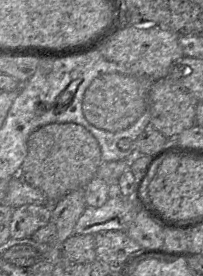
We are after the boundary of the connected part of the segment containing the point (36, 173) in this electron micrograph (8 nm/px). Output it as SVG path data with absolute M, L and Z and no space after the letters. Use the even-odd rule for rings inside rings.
M50 123L37 128L29 136L27 155L17 176L41 190L49 204L74 190L83 190L95 176L107 183L117 183L130 165L131 160L103 162L98 140L84 126L77 123Z

